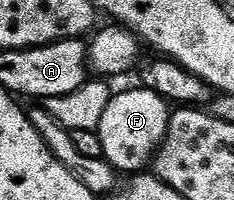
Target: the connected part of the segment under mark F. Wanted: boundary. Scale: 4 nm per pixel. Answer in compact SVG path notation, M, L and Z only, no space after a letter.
M136 85L133 91L113 94L112 100L106 105L106 113L102 113L99 137L102 141L104 158L117 172L140 173L144 167L153 162L168 132L170 103L158 92L149 91L143 85Z

